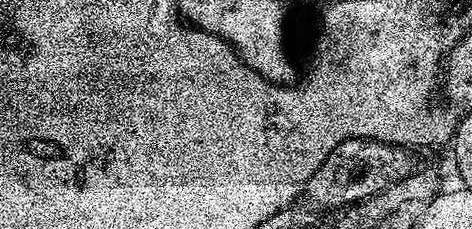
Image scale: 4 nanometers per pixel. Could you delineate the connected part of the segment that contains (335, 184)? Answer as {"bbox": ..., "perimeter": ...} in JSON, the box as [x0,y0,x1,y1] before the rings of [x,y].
{"bbox":[303,138,418,212],"perimeter":[[[351,138],[342,140],[338,148],[322,160],[322,168],[310,176],[304,186],[303,197],[315,209],[321,212],[335,212],[390,188],[390,184],[398,184],[398,180],[406,180],[418,169],[418,162],[407,146],[392,146],[388,142],[375,142],[369,138]]]}

